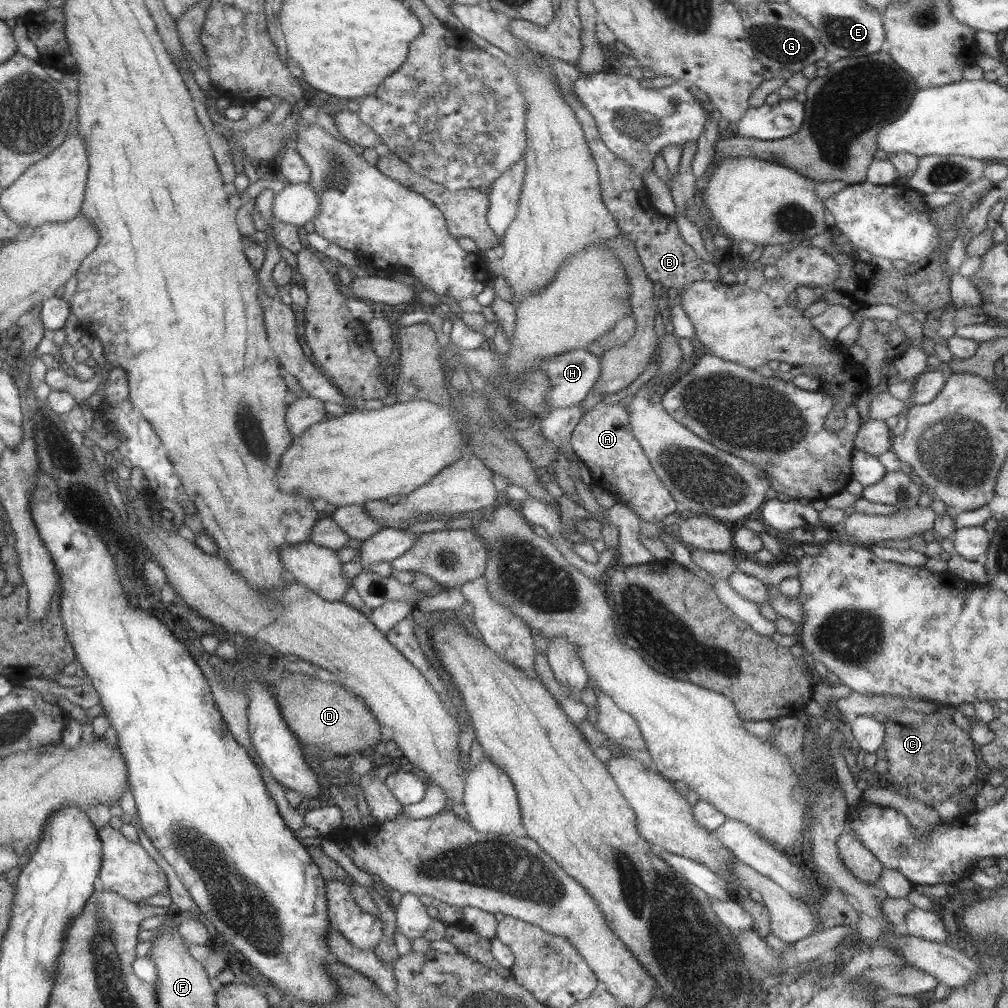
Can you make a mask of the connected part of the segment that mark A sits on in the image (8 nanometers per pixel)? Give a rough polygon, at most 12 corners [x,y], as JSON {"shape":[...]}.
{"shape":[[622,402],[571,431],[592,483],[662,527],[681,509],[631,434]]}

